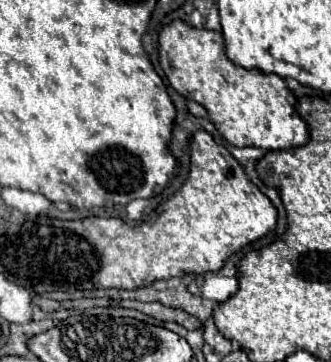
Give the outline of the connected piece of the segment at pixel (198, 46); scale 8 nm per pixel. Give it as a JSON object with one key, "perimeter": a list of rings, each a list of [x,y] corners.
{"perimeter":[[[176,19],[160,31],[158,61],[168,75],[176,73],[176,91],[200,103],[230,145],[276,151],[300,147],[308,141],[308,127],[296,113],[284,79],[274,73],[244,69],[232,63],[226,57],[224,39],[220,33],[196,29]]]}

